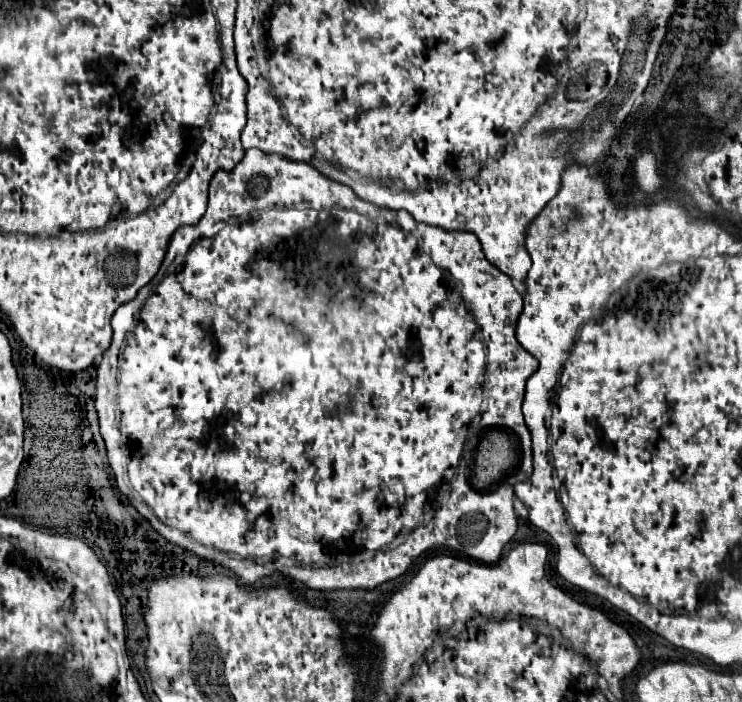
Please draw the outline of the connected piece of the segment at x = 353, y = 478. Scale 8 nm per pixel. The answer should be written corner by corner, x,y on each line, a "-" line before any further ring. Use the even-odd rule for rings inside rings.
246,150
240,164
230,172
218,170
210,180
208,210
202,220
196,226
180,226
174,232
154,282
146,284
134,302
126,302
126,306
120,306
114,312
114,338
96,368
96,412
100,418
100,434
106,442
108,462
116,474
118,488
153,528
156,528
154,516
164,524
164,532
162,528
158,532
168,542
178,544
200,558
222,564
246,584
254,584
260,578
280,572
312,590
374,588
402,576
412,560
432,548
450,548
480,562
496,562
500,550
510,542
518,528
514,514
514,486
510,482
522,482
532,474
530,432
524,424
522,400
524,384
536,372
538,362
520,346
514,334
522,312
522,296
516,292
510,278
486,260
476,234
450,232
416,222
404,210
378,208
356,198
352,192
342,196
344,188
346,186
326,178
306,162
294,162
278,154
262,154
260,150
-
440,270
458,280
462,296
458,290
446,286
-
462,300
474,318
468,310
464,312
-
476,324
482,330
488,356
484,354
-
484,374
488,400
480,426
486,430
478,430
480,440
470,452
474,458
462,458
468,440
466,430
482,404
-
458,456
464,466
468,462
468,468
458,466
-
406,524
418,526
410,530
-
216,550
238,558
216,556
-
364,550
376,552
374,558
362,560
360,564
346,564

